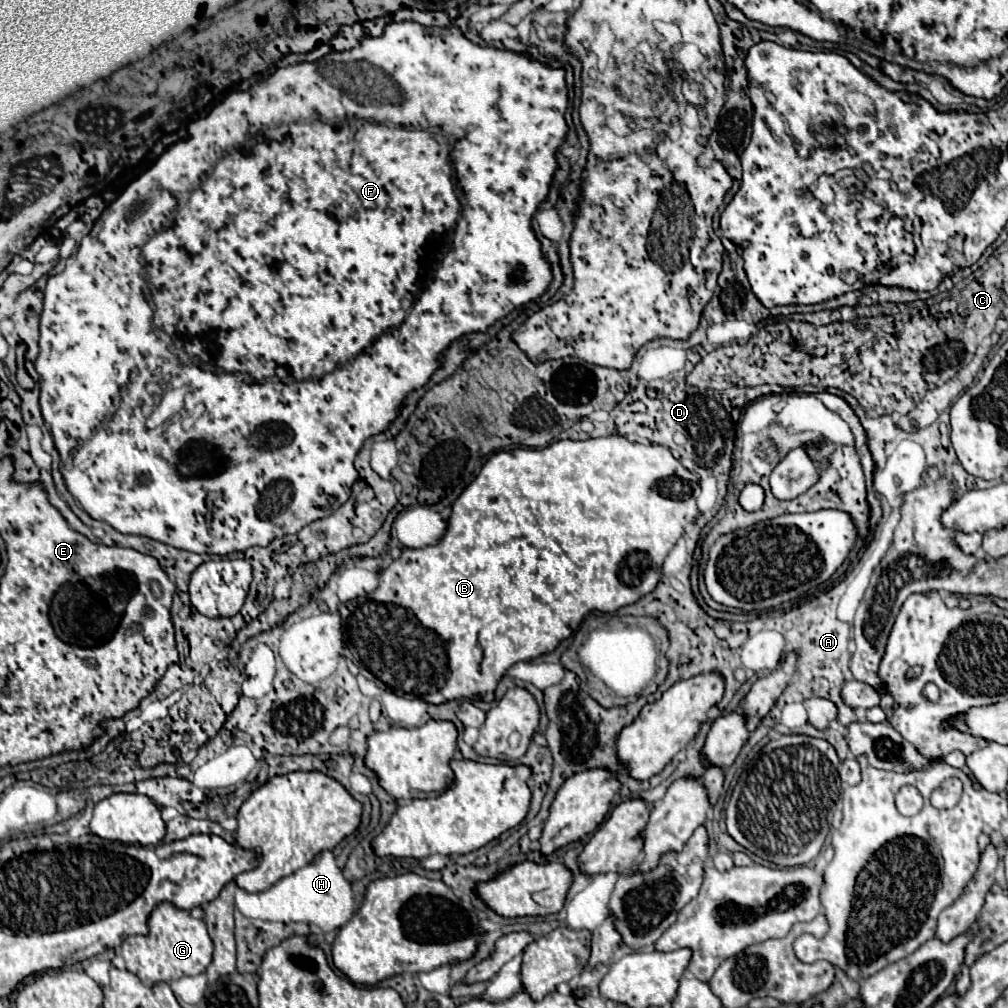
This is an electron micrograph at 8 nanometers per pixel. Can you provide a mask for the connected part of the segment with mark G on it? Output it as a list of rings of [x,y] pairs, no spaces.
[[[161,902],[149,914],[147,926],[147,936],[129,936],[121,944],[121,956],[127,970],[133,972],[143,984],[153,986],[157,982],[171,982],[181,976],[195,976],[209,966],[213,942],[207,934],[205,922],[193,918],[189,910],[181,910],[171,902]]]

